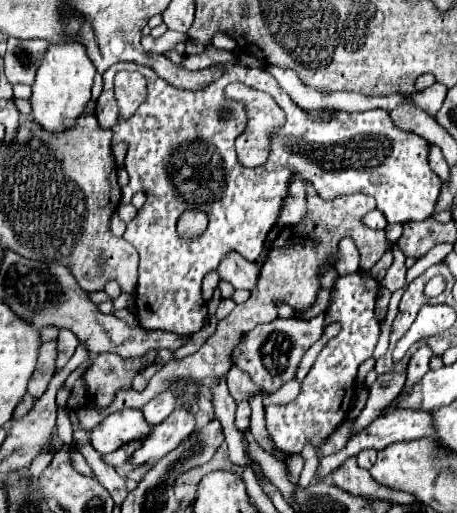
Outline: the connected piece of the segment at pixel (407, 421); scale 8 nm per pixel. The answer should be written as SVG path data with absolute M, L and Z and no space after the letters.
M389 412L387 416L379 416L377 420L373 420L367 428L363 428L361 432L353 434L351 440L335 454L325 456L319 460L319 468L317 468L317 478L323 480L327 478L331 472L335 472L337 468L341 468L345 464L345 460L355 458L359 452L363 450L381 450L391 442L403 442L403 440L417 440L417 438L429 438L433 436L433 424L431 424L431 412Z

